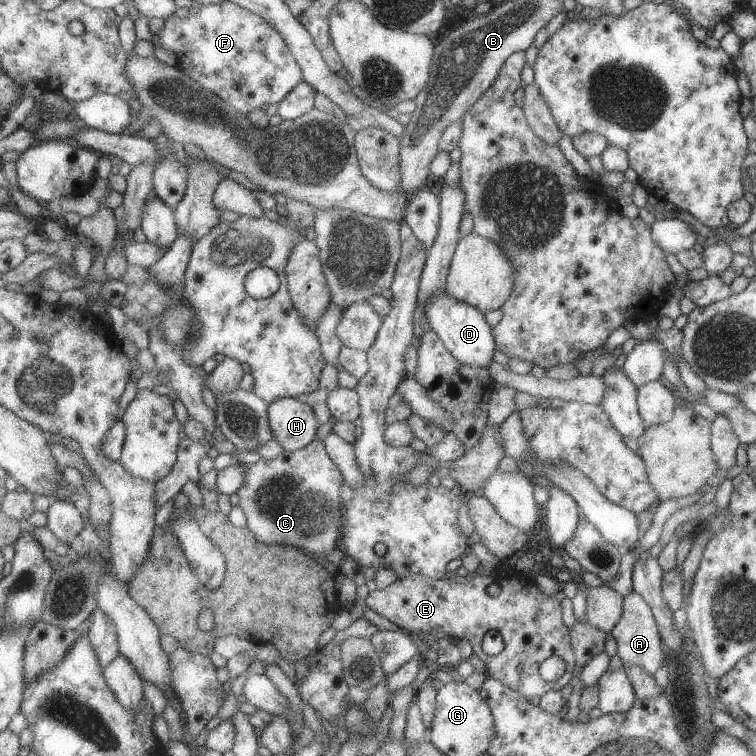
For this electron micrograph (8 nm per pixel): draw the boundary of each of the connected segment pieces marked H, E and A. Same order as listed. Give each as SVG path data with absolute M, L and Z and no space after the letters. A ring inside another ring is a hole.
M294 397L271 404L271 424L283 449L292 452L310 447L320 432L320 422L311 403L300 402Z
M484 570L460 578L455 573L444 579L434 579L419 573L400 578L389 588L371 592L367 605L406 632L438 631L454 641L468 640L479 659L487 666L488 678L501 681L526 699L542 697L549 691L561 691L573 678L575 655L568 628L562 621L562 604L542 594L528 575L494 577ZM495 580L500 584L500 594L490 596L488 587ZM494 630L504 640L504 650L490 656L482 648L484 636ZM551 656L558 656L567 665L566 673L556 682L546 682L540 675L540 663Z
M632 592L623 598L623 614L620 622L610 632L618 644L618 656L623 661L624 667L641 667L645 672L654 675L664 664L667 656L664 650L658 624L646 600Z

